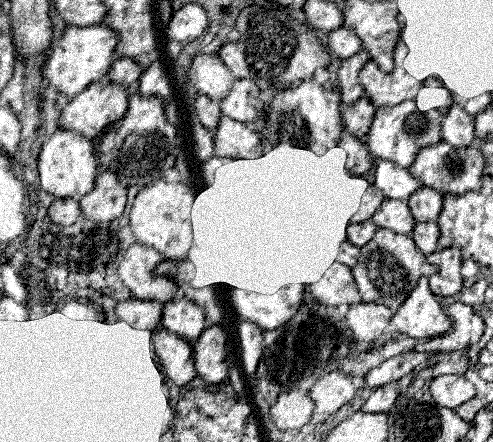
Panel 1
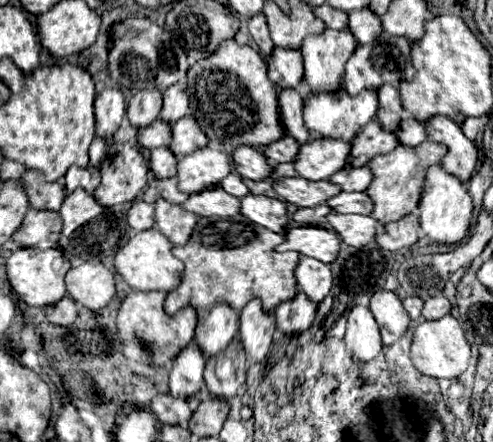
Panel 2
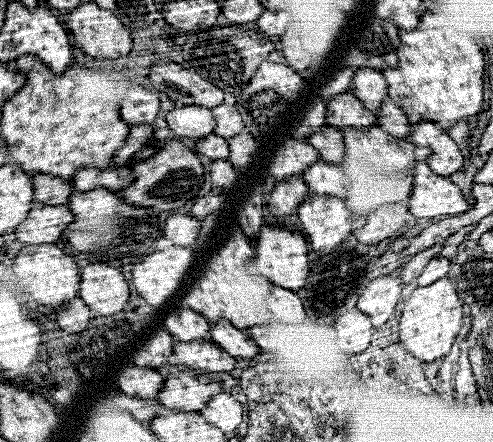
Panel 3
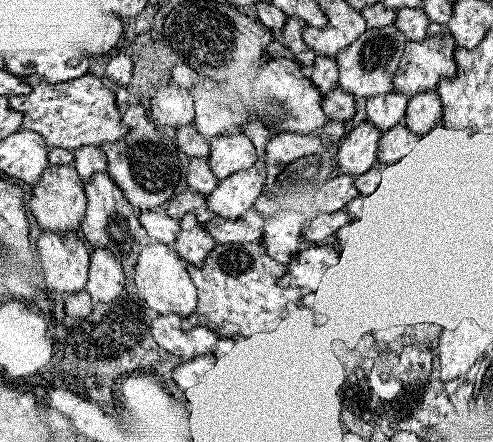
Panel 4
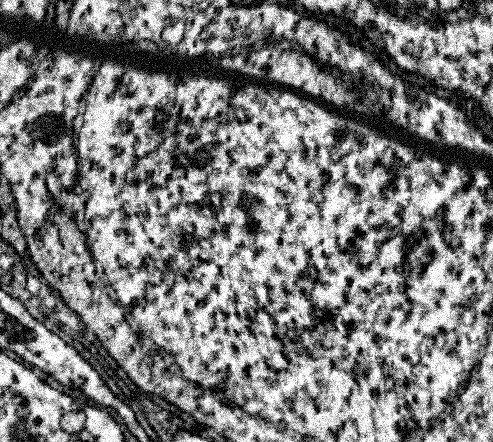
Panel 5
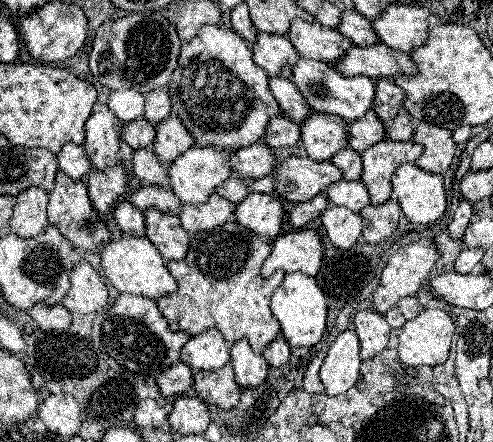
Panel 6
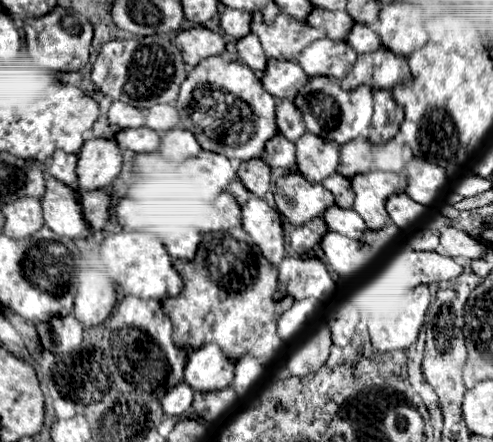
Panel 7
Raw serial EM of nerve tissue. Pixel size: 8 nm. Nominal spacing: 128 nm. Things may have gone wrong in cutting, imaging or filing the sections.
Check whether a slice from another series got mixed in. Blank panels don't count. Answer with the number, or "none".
5

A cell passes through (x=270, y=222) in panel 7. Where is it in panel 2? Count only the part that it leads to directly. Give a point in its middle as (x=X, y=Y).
(x=264, y=210)

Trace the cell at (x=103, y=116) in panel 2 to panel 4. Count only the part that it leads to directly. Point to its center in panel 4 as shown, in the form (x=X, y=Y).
(x=119, y=68)

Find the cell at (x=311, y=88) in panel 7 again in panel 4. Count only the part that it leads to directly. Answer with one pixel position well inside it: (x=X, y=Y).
(x=394, y=108)

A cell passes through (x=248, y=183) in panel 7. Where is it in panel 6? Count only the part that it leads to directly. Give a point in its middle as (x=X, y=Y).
(x=257, y=163)

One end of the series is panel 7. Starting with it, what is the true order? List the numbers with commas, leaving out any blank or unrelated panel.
7, 6, 2, 3, 1, 4

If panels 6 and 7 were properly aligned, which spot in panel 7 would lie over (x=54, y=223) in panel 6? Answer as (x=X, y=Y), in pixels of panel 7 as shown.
(x=54, y=227)

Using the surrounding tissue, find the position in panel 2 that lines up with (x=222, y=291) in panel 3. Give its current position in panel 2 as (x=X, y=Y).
(x=260, y=271)

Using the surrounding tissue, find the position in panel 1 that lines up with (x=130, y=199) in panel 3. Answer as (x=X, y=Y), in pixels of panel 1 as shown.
(x=164, y=110)

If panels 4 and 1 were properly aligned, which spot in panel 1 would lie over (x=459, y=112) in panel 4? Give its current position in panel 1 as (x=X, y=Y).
(x=463, y=230)

